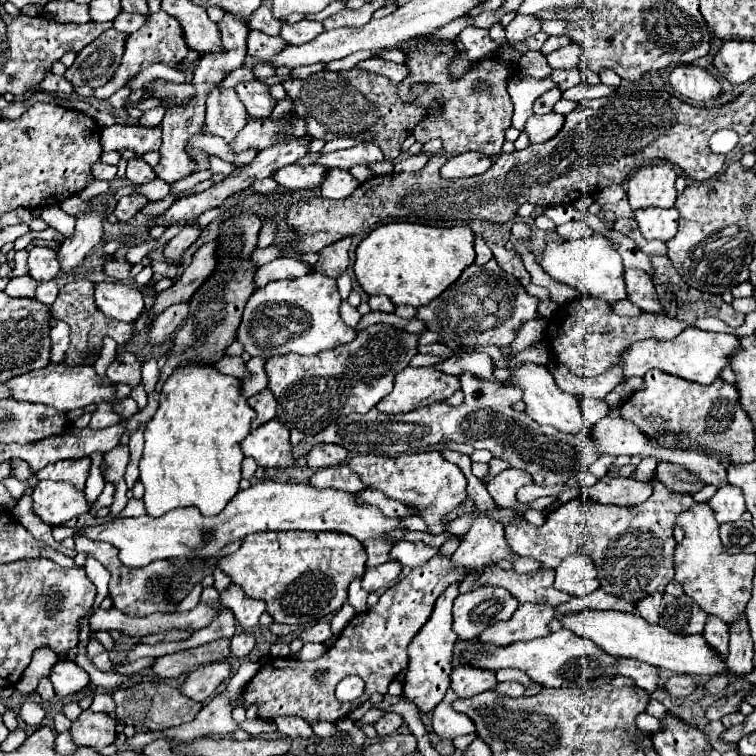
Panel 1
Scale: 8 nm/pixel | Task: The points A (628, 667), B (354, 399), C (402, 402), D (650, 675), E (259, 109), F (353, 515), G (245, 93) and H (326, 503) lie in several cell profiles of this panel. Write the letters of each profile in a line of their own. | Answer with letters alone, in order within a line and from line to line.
A D
B
C
E G
F H

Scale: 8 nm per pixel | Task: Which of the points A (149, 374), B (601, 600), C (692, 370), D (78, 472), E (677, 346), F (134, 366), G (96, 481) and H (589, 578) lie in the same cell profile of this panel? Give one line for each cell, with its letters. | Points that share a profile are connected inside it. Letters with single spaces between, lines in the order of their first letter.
A
B
C E
D
F
G
H

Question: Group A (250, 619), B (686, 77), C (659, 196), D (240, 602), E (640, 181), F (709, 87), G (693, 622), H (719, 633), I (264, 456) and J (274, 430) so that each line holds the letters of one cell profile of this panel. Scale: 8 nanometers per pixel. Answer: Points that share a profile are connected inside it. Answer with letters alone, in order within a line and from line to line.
A D
B F
C E
G
H
I J

